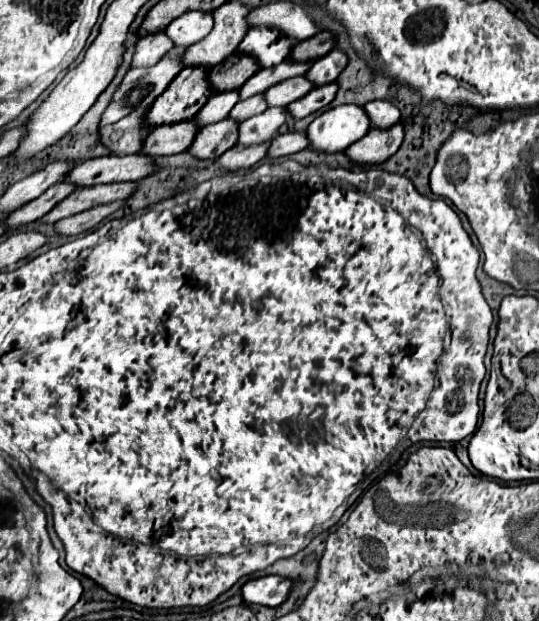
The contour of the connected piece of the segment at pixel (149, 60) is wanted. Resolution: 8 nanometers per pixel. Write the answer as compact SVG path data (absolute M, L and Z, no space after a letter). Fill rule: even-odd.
M164 32L140 38L140 42L134 46L134 56L132 56L130 68L154 66L172 48L174 48L174 44Z

